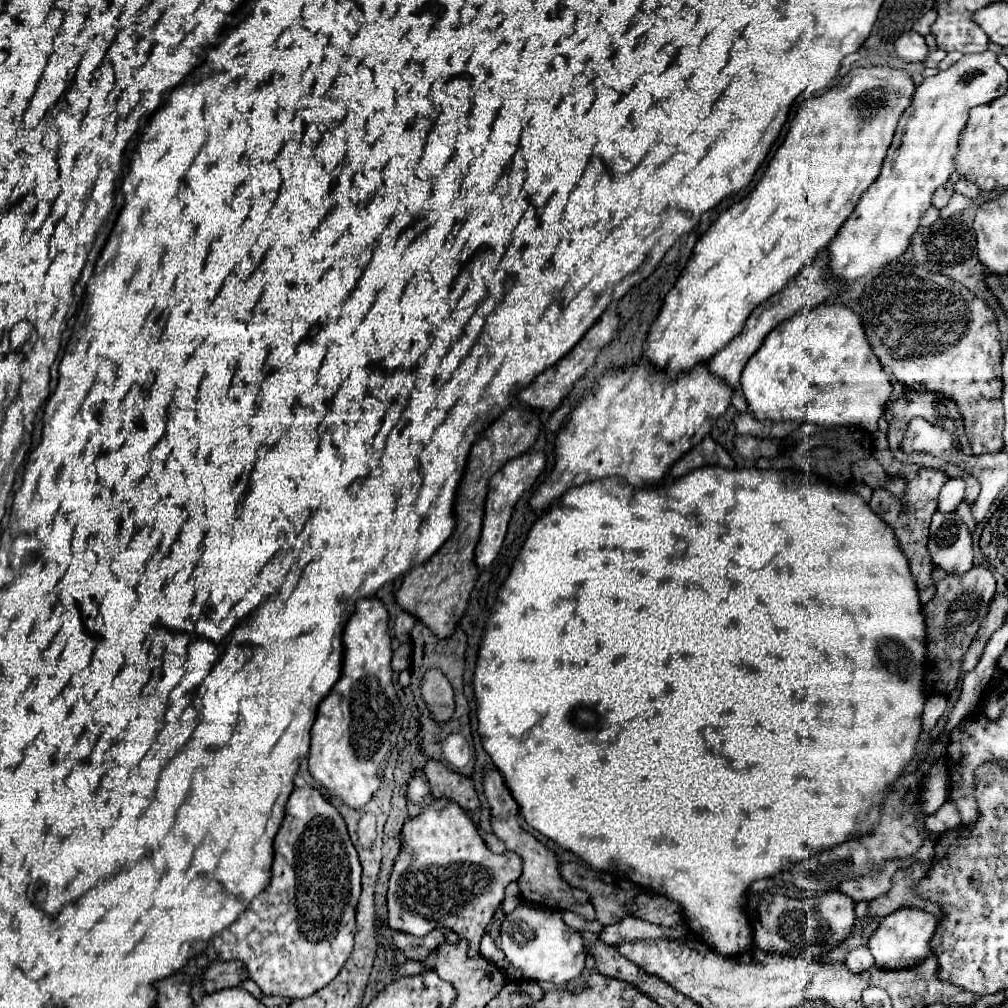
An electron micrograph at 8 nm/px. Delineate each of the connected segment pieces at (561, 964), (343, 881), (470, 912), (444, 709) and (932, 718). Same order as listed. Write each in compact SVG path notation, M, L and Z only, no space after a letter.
M520 902L512 914L508 914L500 926L500 948L506 958L524 972L524 978L536 982L566 984L578 978L584 970L586 950L580 932L572 930L562 920L562 912L540 908L528 902Z
M294 786L284 822L274 838L274 864L268 886L246 906L242 916L212 938L212 946L220 960L240 960L250 980L254 980L264 994L284 996L290 1000L306 998L330 984L344 960L352 952L354 914L360 896L360 862L354 844L346 832L342 814L312 786Z
M432 800L418 816L404 822L400 836L400 852L386 894L388 926L412 936L444 926L468 942L468 958L478 956L486 926L504 900L504 888L520 878L520 856L492 854L466 812L450 800Z
M438 668L426 670L420 682L420 694L430 710L430 716L438 722L438 726L444 726L454 714L454 694L450 682Z
M930 696L922 712L922 732L932 732L946 710L946 696Z

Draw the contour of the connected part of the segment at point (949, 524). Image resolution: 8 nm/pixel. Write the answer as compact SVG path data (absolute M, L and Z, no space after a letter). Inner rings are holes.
M956 512L932 516L928 552L932 564L950 574L964 574L972 568L972 534Z

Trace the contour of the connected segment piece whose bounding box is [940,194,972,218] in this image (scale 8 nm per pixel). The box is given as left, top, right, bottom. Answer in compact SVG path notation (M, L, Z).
M952 194L948 206L940 210L940 218L948 218L948 216L960 212L960 210L966 210L966 208L970 208L970 204L972 204L970 198L964 198L964 196L960 196L960 194Z

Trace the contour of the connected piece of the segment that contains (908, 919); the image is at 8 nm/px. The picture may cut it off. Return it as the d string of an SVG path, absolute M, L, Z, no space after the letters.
M900 908L890 916L886 916L868 942L868 948L876 960L876 966L886 970L902 970L902 968L914 968L916 964L924 962L932 954L930 938L936 930L936 924L938 920L932 914L924 910L914 910L914 908Z

